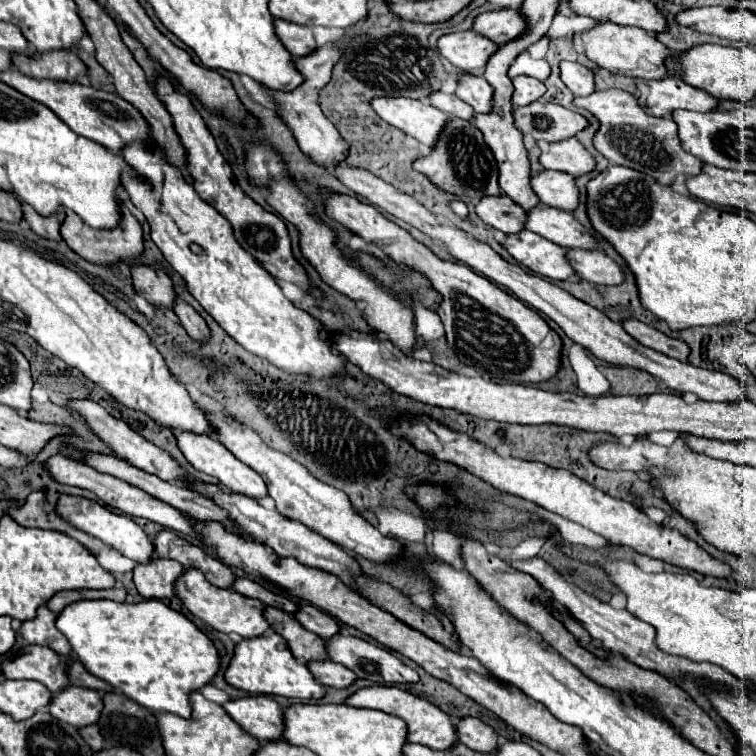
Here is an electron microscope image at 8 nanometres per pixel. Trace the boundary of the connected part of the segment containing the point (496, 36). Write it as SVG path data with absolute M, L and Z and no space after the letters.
M491 10L475 18L473 30L489 36L497 44L507 44L527 32L527 22L521 10Z

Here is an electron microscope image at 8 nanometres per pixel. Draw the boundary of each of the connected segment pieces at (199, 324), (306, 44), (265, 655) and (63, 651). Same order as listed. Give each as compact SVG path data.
M179 296L175 298L173 312L177 314L181 326L187 330L187 334L191 338L195 338L195 340L207 340L209 338L209 328L205 324L205 320L185 300L181 300Z
M275 20L275 30L277 30L277 36L281 38L281 42L285 44L285 48L295 58L307 56L307 54L317 50L317 42L315 42L315 36L313 36L311 28L289 24L285 20Z
M265 632L263 636L239 642L225 672L225 680L233 688L249 694L273 694L297 700L321 700L325 696L325 686L315 680L307 664L301 664L293 658L287 642L275 632Z
M41 606L41 608L37 610L35 620L23 622L21 636L23 636L29 644L45 644L45 646L53 648L57 654L69 656L69 654L71 654L71 644L69 644L69 640L57 630L55 620L57 620L57 614L51 612L47 606Z

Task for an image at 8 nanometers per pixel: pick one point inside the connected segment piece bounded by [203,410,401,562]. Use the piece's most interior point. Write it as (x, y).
(298, 496)

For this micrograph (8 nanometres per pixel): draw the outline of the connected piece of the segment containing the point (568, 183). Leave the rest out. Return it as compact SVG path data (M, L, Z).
M543 170L539 176L531 178L531 184L545 206L559 208L565 212L575 212L575 208L579 206L579 188L573 176Z

